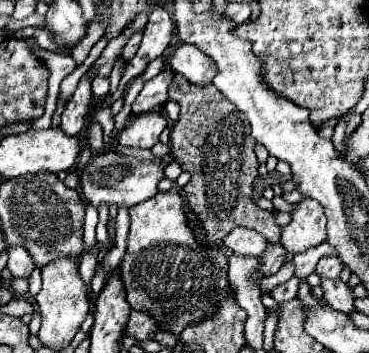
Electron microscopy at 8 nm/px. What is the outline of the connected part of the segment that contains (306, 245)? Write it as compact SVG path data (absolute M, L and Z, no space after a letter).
M302 199L294 203L290 217L290 223L282 227L280 239L286 253L294 255L326 241L326 215L318 201Z

